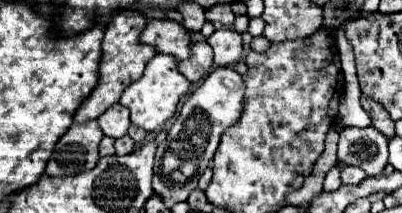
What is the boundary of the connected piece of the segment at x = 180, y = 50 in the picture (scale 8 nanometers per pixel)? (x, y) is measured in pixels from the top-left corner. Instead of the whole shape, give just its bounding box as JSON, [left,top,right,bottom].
[142,20,190,60]

